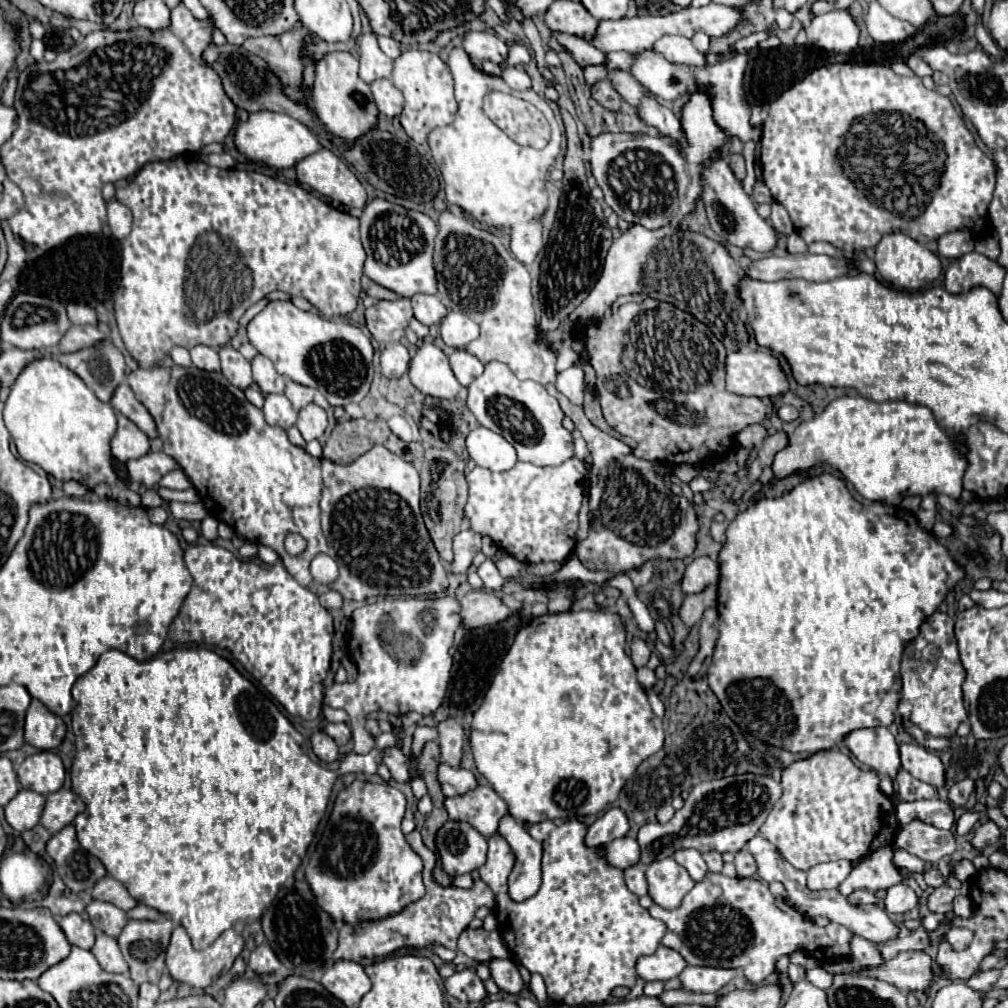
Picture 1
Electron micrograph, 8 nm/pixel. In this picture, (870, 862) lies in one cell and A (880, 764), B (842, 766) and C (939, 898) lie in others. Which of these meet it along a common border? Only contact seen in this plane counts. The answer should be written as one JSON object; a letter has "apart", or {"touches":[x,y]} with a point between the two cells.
{"A":"apart","B":{"touches":[874,850]},"C":"apart"}

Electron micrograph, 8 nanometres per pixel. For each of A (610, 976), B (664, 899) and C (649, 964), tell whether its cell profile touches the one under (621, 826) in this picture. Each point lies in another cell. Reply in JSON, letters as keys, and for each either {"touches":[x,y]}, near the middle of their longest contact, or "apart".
{"A":{"touches":[587,844]},"B":"apart","C":"apart"}

